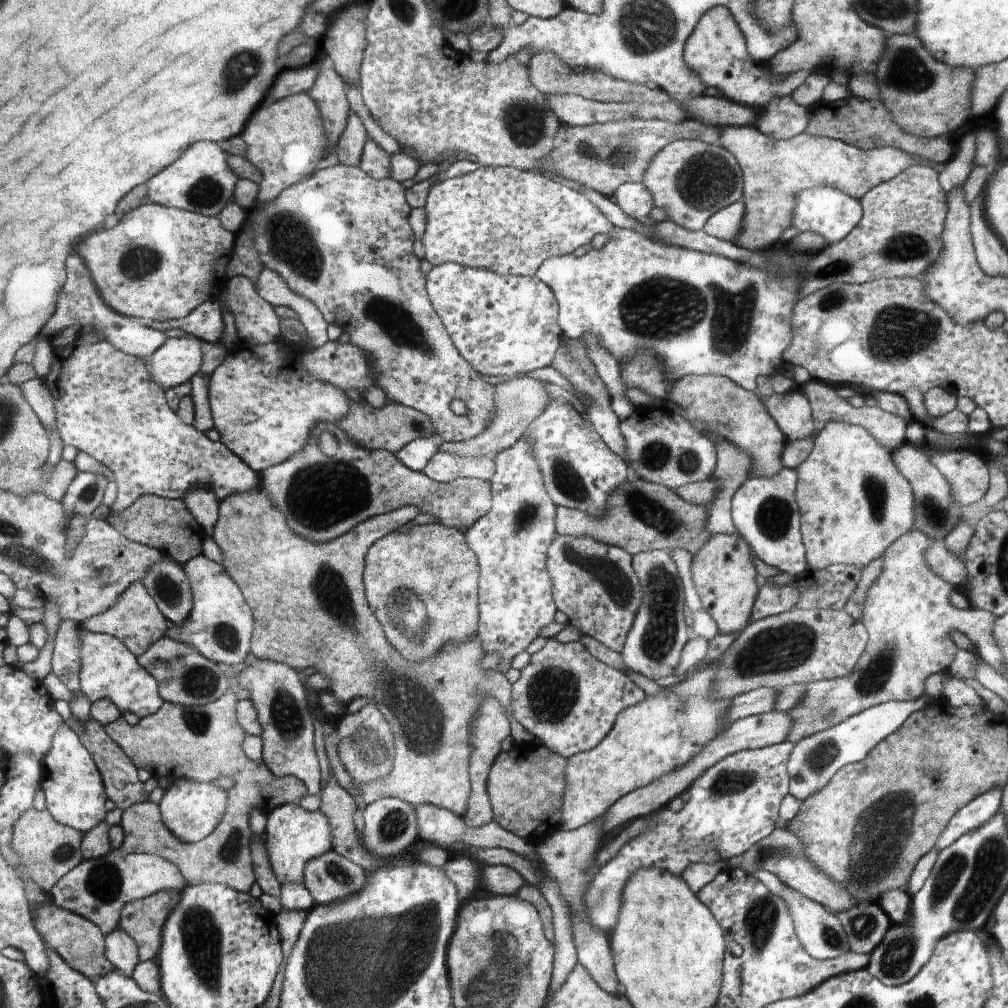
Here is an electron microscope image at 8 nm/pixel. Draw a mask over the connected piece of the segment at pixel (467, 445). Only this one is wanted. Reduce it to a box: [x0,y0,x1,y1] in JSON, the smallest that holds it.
[439,379,549,460]

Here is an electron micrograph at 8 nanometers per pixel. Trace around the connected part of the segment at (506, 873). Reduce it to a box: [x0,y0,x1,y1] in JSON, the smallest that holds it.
[484,865,526,895]

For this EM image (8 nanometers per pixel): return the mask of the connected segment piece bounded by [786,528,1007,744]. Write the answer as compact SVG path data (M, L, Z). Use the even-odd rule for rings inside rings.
M914 528L903 534L883 554L883 567L879 578L867 592L863 606L861 621L867 627L869 634L863 656L859 658L855 669L847 677L822 679L806 685L807 689L803 698L791 711L787 712L793 720L793 727L786 740L796 744L803 738L831 729L852 715L862 713L863 710L880 703L913 701L922 697L926 694L926 682L932 674L946 671L954 662L959 652L959 647L956 646L952 636L955 631L965 634L976 645L977 654L982 661L986 661L1001 675L1007 676L1004 654L993 633L993 627L998 620L997 616L984 609L959 609L950 603L948 599L950 592L958 589L940 578L940 575L929 567L925 557L933 541L927 534L924 534L924 531Z

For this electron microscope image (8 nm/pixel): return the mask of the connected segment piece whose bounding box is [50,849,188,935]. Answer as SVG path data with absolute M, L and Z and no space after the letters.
M114 849L109 855L79 864L50 894L59 907L91 919L109 935L120 928L124 907L129 902L152 896L159 890L184 890L187 886L183 870L166 857L152 853L132 853L125 857L121 849Z

